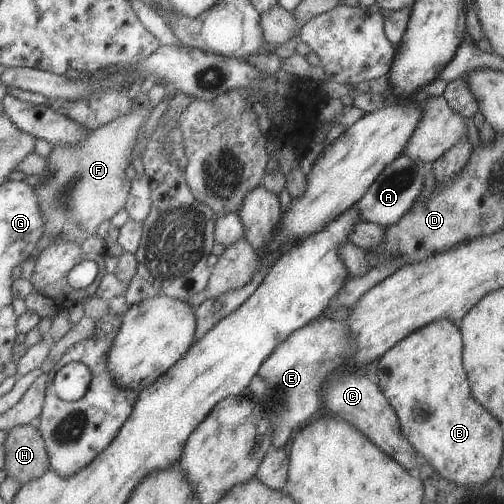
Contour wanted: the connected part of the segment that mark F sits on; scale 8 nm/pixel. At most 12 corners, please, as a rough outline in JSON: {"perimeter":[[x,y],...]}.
{"perimeter":[[131,112],[51,147],[31,187],[42,234],[81,243],[124,208],[125,168],[149,115]]}

